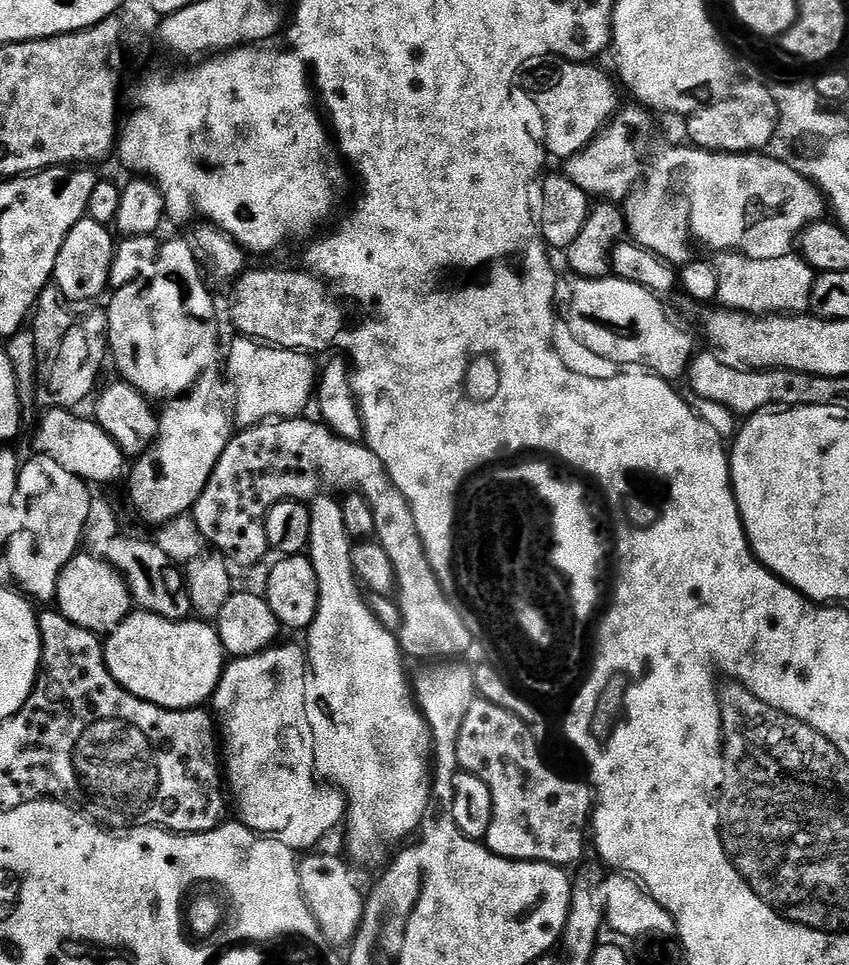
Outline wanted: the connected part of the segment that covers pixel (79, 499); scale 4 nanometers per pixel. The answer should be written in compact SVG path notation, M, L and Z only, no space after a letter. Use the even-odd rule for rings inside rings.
M36 454L33 460L24 460L20 466L20 477L16 483L17 501L28 503L28 513L22 516L22 530L17 530L8 541L6 555L8 566L13 576L26 588L27 595L33 601L55 601L58 578L62 570L69 564L73 556L77 555L79 545L84 539L83 527L86 523L86 514L90 509L90 490L87 483L64 470L51 456Z

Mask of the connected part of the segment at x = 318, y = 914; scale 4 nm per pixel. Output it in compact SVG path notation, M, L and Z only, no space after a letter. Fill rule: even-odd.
M319 852L305 855L308 857L299 861L300 889L308 903L310 914L314 914L314 922L318 922L318 930L322 930L328 943L333 946L348 946L356 937L356 931L360 929L366 896L363 891L360 893L360 888L348 869L347 859L339 860L336 856L327 856L326 853Z

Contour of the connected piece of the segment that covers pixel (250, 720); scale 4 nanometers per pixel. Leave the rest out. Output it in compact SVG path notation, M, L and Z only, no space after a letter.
M268 651L242 656L233 659L220 676L210 708L213 708L211 711L222 741L222 772L231 803L232 800L236 803L239 823L243 827L282 842L290 849L312 850L335 824L339 825L345 818L340 814L340 796L332 796L332 792L316 792L316 788L312 788L312 776L308 776L308 764L312 764L312 756L308 756L308 752L312 752L312 744L308 744L310 722L306 716L300 716L300 688L272 688L273 659Z

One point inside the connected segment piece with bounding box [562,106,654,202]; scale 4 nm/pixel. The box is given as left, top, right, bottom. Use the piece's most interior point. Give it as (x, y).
(605, 167)

